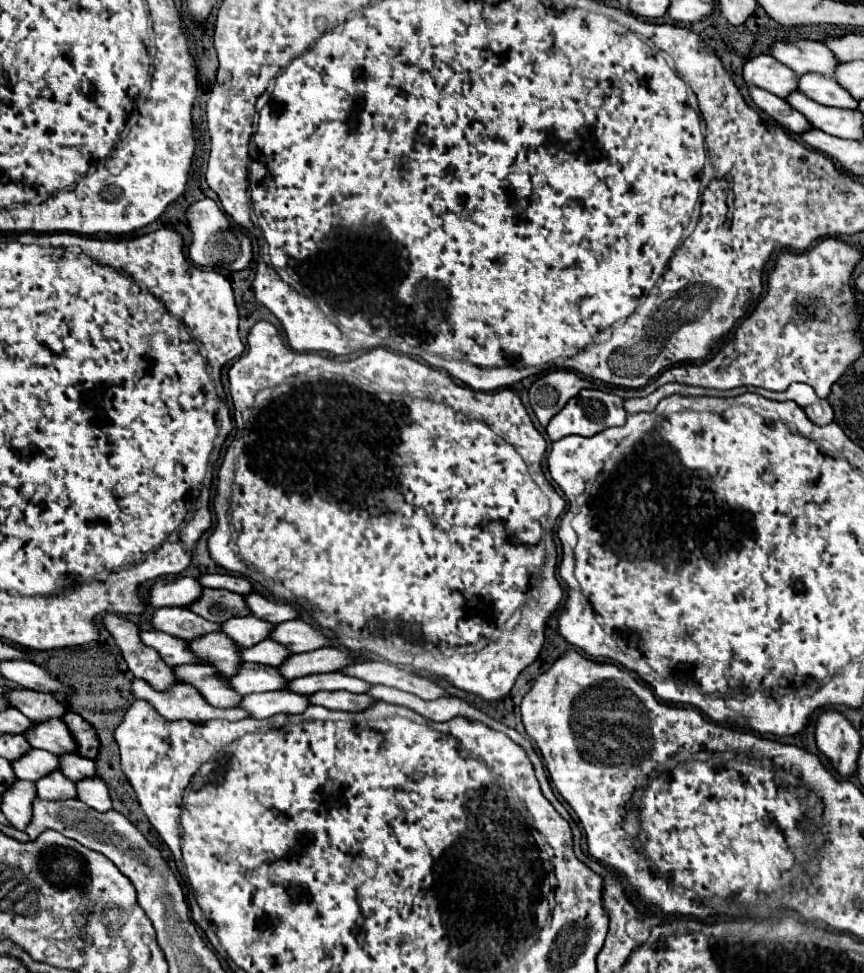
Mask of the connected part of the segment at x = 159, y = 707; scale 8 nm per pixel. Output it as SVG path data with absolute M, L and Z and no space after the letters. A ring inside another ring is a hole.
M134 679L132 681L132 691L136 695L136 699L146 699L148 703L154 705L154 709L170 719L170 721L178 721L178 719L188 719L194 723L204 723L204 721L212 721L212 719L226 719L226 721L240 721L244 717L248 717L250 713L236 707L236 709L218 709L212 707L196 687L192 685L176 685L172 687L172 691L154 691L146 681L142 679Z

